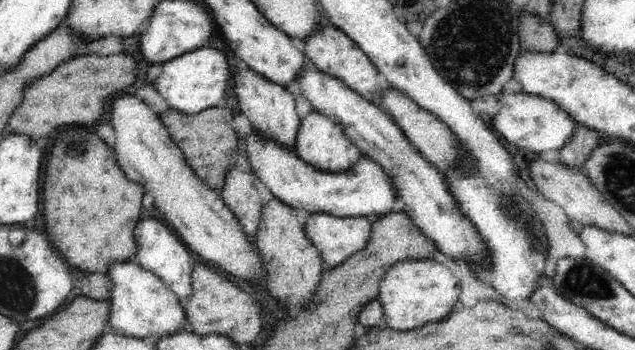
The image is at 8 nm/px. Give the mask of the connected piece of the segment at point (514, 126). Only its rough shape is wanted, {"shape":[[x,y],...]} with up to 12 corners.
{"shape":[[500,96],[493,126],[509,144],[543,155],[577,124],[557,101]]}

